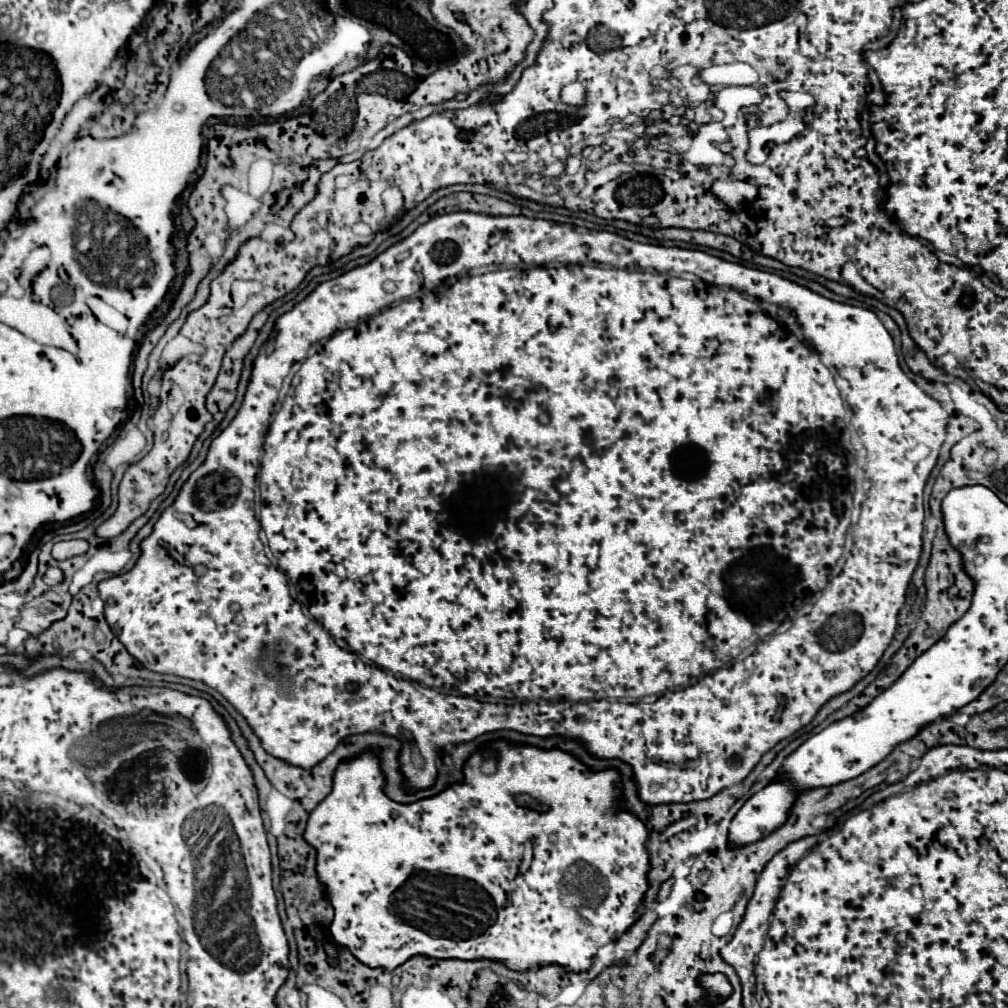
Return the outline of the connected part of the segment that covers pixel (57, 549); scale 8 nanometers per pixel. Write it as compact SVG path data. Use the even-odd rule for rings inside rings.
M81 539L62 540L62 542L56 542L52 548L52 556L56 560L68 560L86 552L88 552L88 542Z

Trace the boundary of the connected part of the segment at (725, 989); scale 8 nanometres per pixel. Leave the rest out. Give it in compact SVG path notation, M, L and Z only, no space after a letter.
M722 974L702 976L702 978L700 978L700 984L708 990L708 998L710 998L710 1000L716 1000L716 996L726 998L726 996L732 992L732 986L728 984L726 976L722 976Z

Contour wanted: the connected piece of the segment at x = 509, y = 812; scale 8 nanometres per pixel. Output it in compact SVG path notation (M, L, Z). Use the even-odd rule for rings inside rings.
M492 740L466 760L462 768L462 780L450 784L436 796L422 798L410 804L400 804L386 796L384 786L386 776L380 768L380 756L376 750L364 750L354 758L340 760L334 772L332 792L314 808L304 832L304 840L316 850L316 874L318 882L324 886L324 900L334 908L334 918L328 926L316 924L318 934L328 932L322 940L330 958L338 958L340 948L346 948L364 966L384 970L394 970L408 962L412 956L426 956L434 960L492 960L502 962L506 968L516 972L536 972L544 966L558 964L568 972L580 974L590 970L598 948L606 946L606 940L616 942L640 918L640 908L644 904L650 874L650 858L646 848L648 828L634 812L620 806L622 780L618 770L608 768L592 772L574 754L560 748L542 750L528 744ZM488 758L496 762L494 774L484 774L480 770L482 762Z

